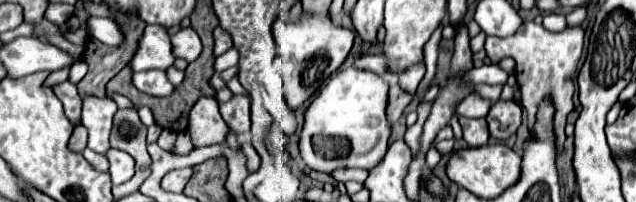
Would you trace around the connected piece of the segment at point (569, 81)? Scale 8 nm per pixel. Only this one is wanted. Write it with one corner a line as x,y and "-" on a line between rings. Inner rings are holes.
523,22
521,30
517,30
513,36
507,36
507,38
487,36
485,40
485,52
493,64
497,64
503,58
515,60
517,86
521,90
521,102
529,116
529,124
535,122
535,110
539,102
545,96
553,98
553,106
555,106
553,126
555,126
555,136
557,136
557,150
563,148
565,118
573,110
573,100
571,100
573,98
573,74
581,58
581,48
583,48
583,30
579,26
553,34
535,22

